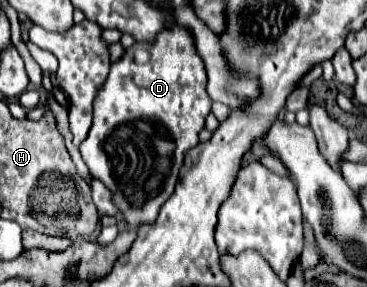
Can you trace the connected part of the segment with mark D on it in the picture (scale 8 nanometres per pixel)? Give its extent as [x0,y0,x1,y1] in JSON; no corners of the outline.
[79,24,211,226]

